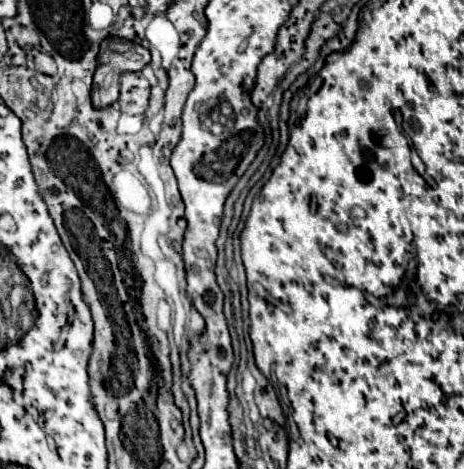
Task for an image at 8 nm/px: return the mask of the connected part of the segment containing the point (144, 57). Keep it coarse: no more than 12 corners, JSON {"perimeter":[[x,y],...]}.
{"perimeter":[[109,41],[93,77],[93,107],[117,103],[119,77],[151,63],[143,45]]}

